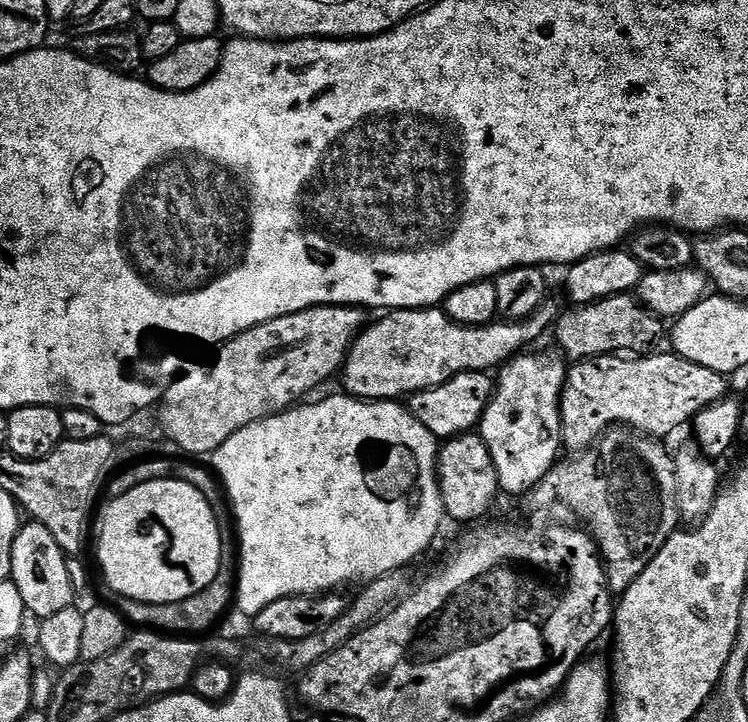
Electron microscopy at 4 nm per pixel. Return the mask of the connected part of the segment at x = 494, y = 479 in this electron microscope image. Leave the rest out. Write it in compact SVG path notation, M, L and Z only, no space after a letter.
M465 434L445 439L438 448L436 467L440 478L440 497L444 503L444 515L449 521L457 520L460 524L468 524L471 520L480 520L495 506L496 496L501 495L498 470L494 470L494 458L490 458L490 450L478 434Z

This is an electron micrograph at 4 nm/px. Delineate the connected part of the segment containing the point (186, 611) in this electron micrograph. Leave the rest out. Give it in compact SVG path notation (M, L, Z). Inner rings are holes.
M225 539L224 551L228 555L221 560L220 572L214 578L214 582L210 582L210 586L206 586L206 590L202 590L190 598L182 598L182 602L173 604L147 604L141 600L121 599L118 604L119 611L124 613L124 618L129 625L140 630L151 630L161 634L200 634L196 632L210 631L223 618L224 611L228 607L231 609L234 604L238 587L238 560L232 553L235 553L237 548L238 544L235 539Z

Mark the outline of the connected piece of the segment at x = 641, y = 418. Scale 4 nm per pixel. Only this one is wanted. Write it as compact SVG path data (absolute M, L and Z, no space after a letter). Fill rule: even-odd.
M613 354L611 356L593 356L591 360L581 360L573 363L571 367L567 369L564 377L564 389L560 395L560 417L562 418L562 434L560 435L563 447L567 449L569 453L579 454L587 452L589 448L595 445L596 441L613 426L627 426L630 428L636 428L640 432L646 432L649 436L657 438L668 438L671 432L676 432L684 423L695 421L696 415L702 410L706 410L712 404L718 403L720 400L725 399L729 395L728 384L726 381L725 373L715 372L710 370L706 366L698 366L694 362L689 360L683 360L682 357L675 354L669 354L669 356L652 356L656 354L640 354L635 358L629 358L624 354Z

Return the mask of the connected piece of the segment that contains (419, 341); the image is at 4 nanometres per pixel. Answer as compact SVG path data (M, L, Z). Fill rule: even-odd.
M545 298L538 306L538 310L534 310L534 314L527 316L525 320L507 321L500 318L491 324L459 324L436 306L389 311L381 315L384 316L381 320L376 320L373 324L371 321L353 340L342 369L343 391L355 396L357 400L399 401L401 398L413 396L416 392L442 386L450 378L463 372L491 373L507 364L509 360L513 360L515 356L531 349L528 347L535 340L542 339L547 332L549 335L550 329L559 320L562 311L562 305L552 299Z

